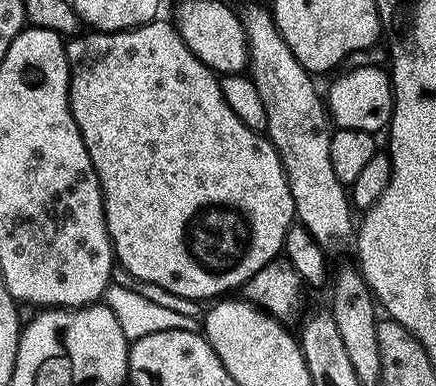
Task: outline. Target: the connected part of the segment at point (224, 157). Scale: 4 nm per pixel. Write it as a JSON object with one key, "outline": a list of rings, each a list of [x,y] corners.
{"outline":[[[155,18],[149,24],[142,24],[139,28],[124,32],[86,30],[66,44],[66,57],[70,67],[70,109],[84,138],[84,146],[88,146],[92,166],[102,187],[106,229],[110,235],[110,243],[114,245],[117,263],[121,267],[123,264],[136,279],[143,280],[146,284],[155,284],[182,300],[213,301],[233,293],[230,292],[233,288],[241,289],[253,278],[256,270],[264,270],[268,262],[279,259],[284,238],[296,220],[292,190],[282,158],[263,133],[252,131],[244,126],[244,122],[240,122],[240,118],[236,118],[236,114],[232,114],[232,106],[224,102],[219,77],[208,66],[204,66],[204,62],[200,62],[200,58],[196,58],[192,50],[188,50],[184,38],[180,38],[173,23],[165,24],[162,18]]]}

